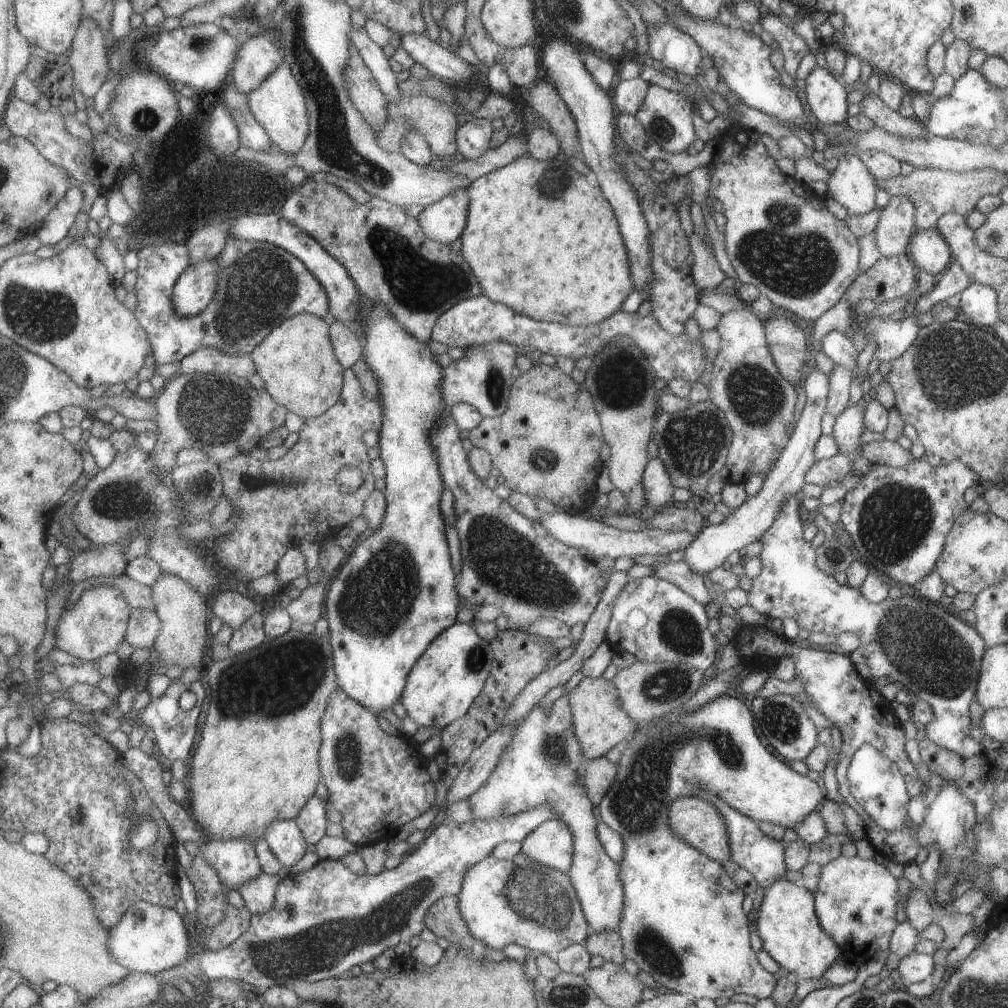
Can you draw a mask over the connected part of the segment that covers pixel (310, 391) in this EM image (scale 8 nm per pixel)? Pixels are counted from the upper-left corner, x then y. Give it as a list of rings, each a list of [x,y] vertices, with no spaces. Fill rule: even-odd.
[[[302,313],[290,318],[276,328],[264,343],[253,352],[258,373],[265,383],[265,390],[290,411],[304,418],[321,417],[336,406],[345,388],[345,368],[338,358],[331,334],[332,319],[322,318],[314,313]]]

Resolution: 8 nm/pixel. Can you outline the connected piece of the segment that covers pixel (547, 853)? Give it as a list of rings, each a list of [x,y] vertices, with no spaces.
[[[547,820],[524,840],[523,847],[534,860],[571,874],[576,860],[576,836],[566,821]]]

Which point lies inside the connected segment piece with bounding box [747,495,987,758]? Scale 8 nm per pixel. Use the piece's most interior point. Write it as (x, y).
(912, 642)

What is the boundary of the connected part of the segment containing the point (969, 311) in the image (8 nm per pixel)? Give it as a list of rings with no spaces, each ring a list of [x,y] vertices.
[[[970,282],[960,294],[959,306],[972,320],[972,324],[992,326],[1000,320],[998,316],[998,297],[988,285]]]

